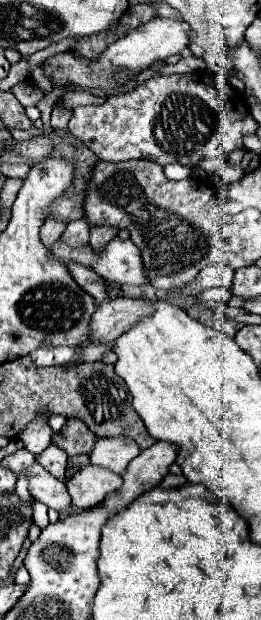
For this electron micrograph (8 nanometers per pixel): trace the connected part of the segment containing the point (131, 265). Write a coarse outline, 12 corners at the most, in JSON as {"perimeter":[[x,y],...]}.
{"perimeter":[[117,236],[95,252],[67,246],[51,252],[65,262],[93,268],[109,284],[147,284],[141,252]]}

